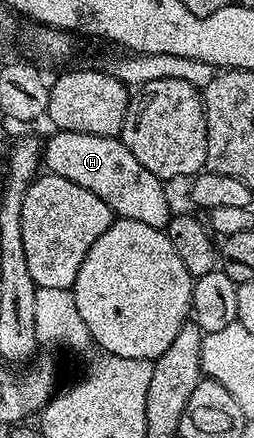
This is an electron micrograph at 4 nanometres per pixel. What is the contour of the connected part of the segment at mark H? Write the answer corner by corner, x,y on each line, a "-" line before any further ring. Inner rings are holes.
60,131
54,135
42,145
42,167
50,175
69,178
69,182
85,186
85,190
97,194
101,202
108,204
116,217
166,229
173,209
163,189
166,188
164,181
137,162
137,158
133,158
131,151
123,145
122,139

